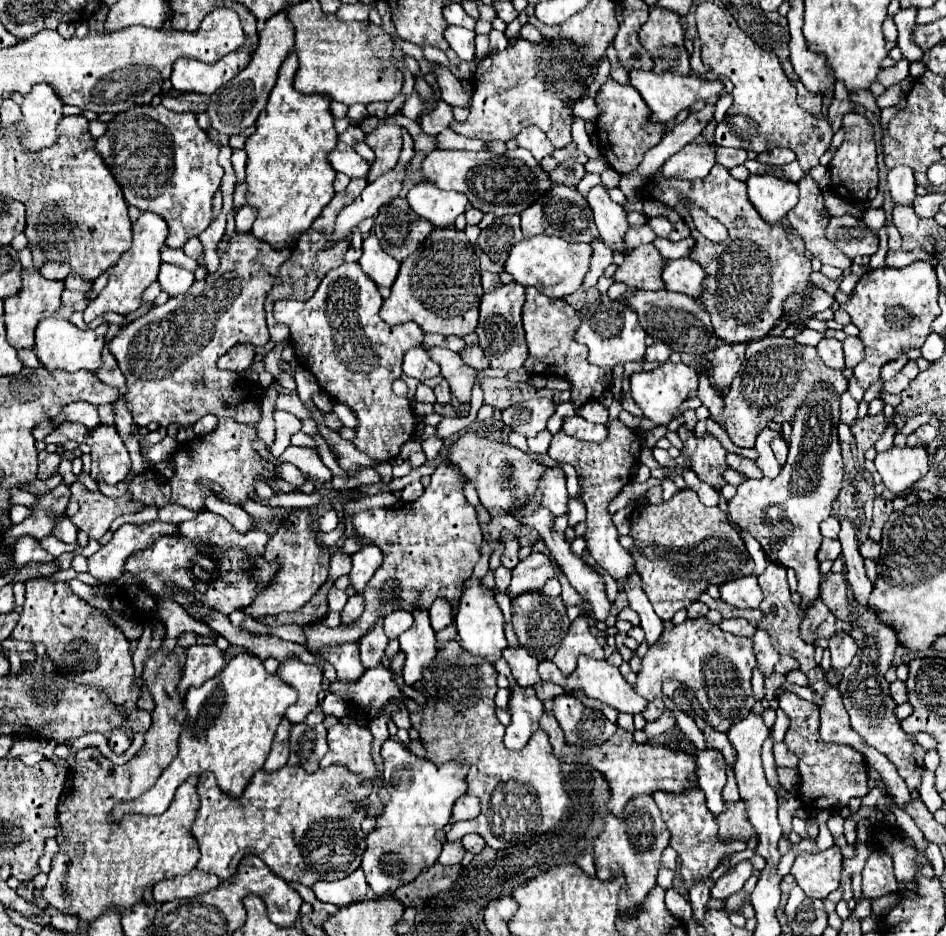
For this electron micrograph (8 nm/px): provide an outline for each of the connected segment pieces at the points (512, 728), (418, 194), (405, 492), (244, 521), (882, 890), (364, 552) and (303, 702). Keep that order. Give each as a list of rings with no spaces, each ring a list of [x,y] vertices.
[[[533,688],[511,690],[509,700],[511,724],[505,730],[503,742],[509,750],[523,750],[531,738],[531,734],[539,728],[539,720],[543,716],[543,702],[535,696]]]
[[[419,182],[409,190],[407,202],[419,218],[431,222],[435,228],[453,228],[455,218],[465,212],[467,196]]]
[[[411,482],[401,490],[401,502],[415,502],[423,494],[423,484],[421,482]]]
[[[211,496],[211,500],[207,500],[207,510],[213,512],[213,514],[223,516],[225,520],[229,520],[239,532],[249,532],[249,530],[257,528],[257,522],[241,506],[223,502],[217,496]]]
[[[875,850],[863,868],[861,886],[863,886],[863,896],[871,900],[899,892],[899,882],[893,876],[891,856],[887,856],[883,850]]]
[[[367,544],[359,552],[355,552],[351,556],[351,560],[353,560],[353,568],[349,572],[351,586],[355,588],[357,594],[363,594],[365,584],[369,582],[369,578],[375,574],[375,570],[379,568],[379,564],[383,562],[383,556],[381,556],[379,548]]]
[[[283,660],[277,668],[277,676],[297,690],[299,698],[293,706],[287,708],[285,718],[291,724],[299,724],[305,716],[317,706],[317,694],[321,690],[323,670],[313,668],[309,664],[299,664],[299,660]]]

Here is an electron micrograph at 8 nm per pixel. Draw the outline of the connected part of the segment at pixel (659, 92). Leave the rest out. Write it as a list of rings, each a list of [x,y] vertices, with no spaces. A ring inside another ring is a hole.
[[[633,70],[633,72],[629,72],[629,82],[639,90],[641,98],[649,106],[649,110],[651,110],[649,122],[661,122],[661,124],[673,120],[681,110],[689,110],[691,106],[705,102],[713,94],[719,94],[719,96],[725,94],[725,86],[721,82],[705,82],[693,74],[679,76],[679,74],[671,74],[671,72],[653,74],[653,72],[643,72],[643,70]]]

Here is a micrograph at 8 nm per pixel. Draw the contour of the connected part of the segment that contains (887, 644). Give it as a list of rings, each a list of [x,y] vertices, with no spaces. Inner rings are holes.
[[[851,598],[851,608],[855,612],[855,624],[853,624],[851,636],[859,644],[859,652],[855,654],[853,662],[847,666],[847,672],[843,672],[843,680],[839,682],[839,692],[843,698],[845,710],[851,718],[851,728],[869,746],[885,754],[897,766],[899,776],[903,776],[905,782],[921,782],[925,748],[917,746],[913,738],[901,730],[899,720],[893,716],[895,702],[891,700],[891,694],[889,694],[889,682],[883,678],[891,666],[895,648],[899,644],[897,634],[891,628],[887,628],[883,622],[879,622],[873,612],[859,606],[853,598]]]

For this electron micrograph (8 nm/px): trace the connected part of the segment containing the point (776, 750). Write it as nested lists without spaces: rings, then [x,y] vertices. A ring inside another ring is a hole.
[[[783,742],[775,744],[773,746],[773,754],[775,754],[775,762],[777,766],[781,768],[797,768],[797,760],[795,760],[795,754],[787,750],[787,746]]]

